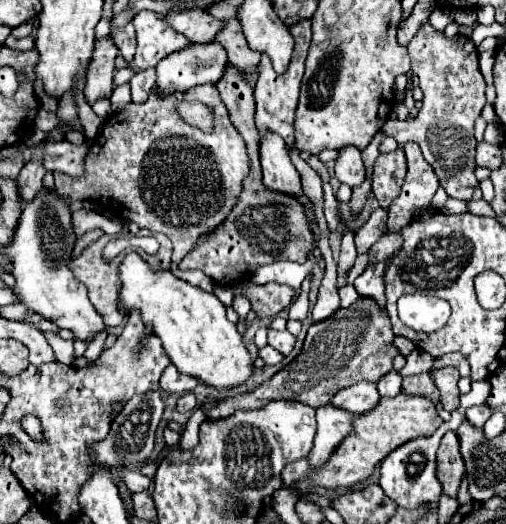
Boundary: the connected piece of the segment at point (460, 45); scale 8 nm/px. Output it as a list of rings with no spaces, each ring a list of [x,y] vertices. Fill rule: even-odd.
[[[424,24],[416,36],[408,44],[410,60],[412,60],[412,74],[418,76],[420,88],[422,88],[422,108],[418,116],[410,122],[390,120],[384,124],[384,132],[398,140],[398,144],[416,142],[422,148],[422,154],[432,164],[432,168],[438,174],[440,184],[448,192],[450,198],[458,200],[470,200],[474,186],[478,186],[478,180],[474,176],[474,122],[482,112],[482,106],[486,104],[484,98],[484,78],[478,70],[478,54],[476,46],[468,36],[454,36],[444,38],[442,32],[434,30],[430,24]],[[444,154],[464,154],[464,166],[452,164],[450,168],[444,166]]]

